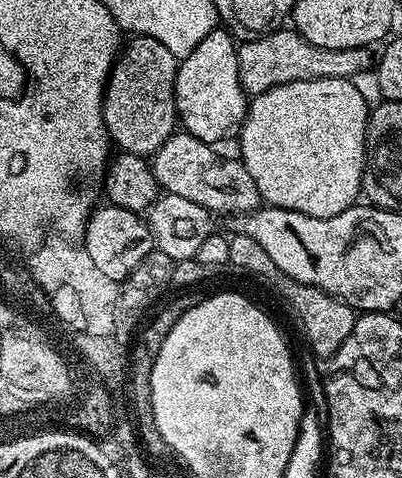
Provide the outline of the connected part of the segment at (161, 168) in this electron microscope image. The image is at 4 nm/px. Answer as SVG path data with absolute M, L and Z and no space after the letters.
M184 129L175 130L152 156L154 176L159 188L167 195L196 201L196 205L204 205L204 209L219 216L222 214L223 217L257 211L263 197L256 189L256 181L252 181L252 173L248 173L241 158L229 159L218 151L221 150L192 137Z

